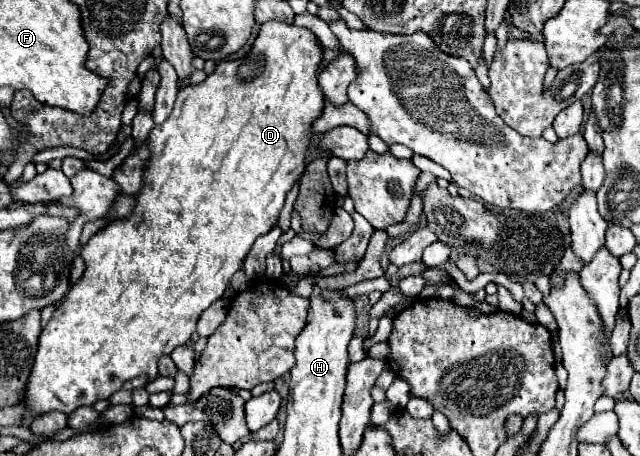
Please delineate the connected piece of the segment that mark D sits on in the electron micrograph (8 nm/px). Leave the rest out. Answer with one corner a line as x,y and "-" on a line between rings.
268,21
262,25
250,53
242,59
236,59
232,63
220,61
216,65
216,71
206,77
206,81
198,85
186,85
178,91
174,111
170,117
152,129
148,135
150,141
150,151
152,159
146,165
144,171
144,187
136,195
136,207
130,217
126,219
116,219
112,221
106,229
98,231
88,245
80,251
80,257
84,259
86,271
78,279
76,285
70,287
70,291
64,295
64,299
58,303
52,319
40,333
38,341
38,353
34,359
34,367
28,379
28,389
24,391
24,407
32,411
36,417
50,413
50,411
62,411
70,415
82,405
94,405
96,401
108,399
112,393
122,389
122,385
134,377
140,377
142,373
148,375
152,381
158,377
156,363
162,355
170,355
178,345
186,345
190,341
192,333
196,331
196,321
202,315
204,309
208,309
214,301
218,301
230,283
230,277
242,267
244,257
248,255
250,247
260,235
266,235
276,223
280,209
284,207
284,197
292,189
292,185
302,177
304,173
304,155
306,149
310,147
310,125
316,117
320,117
324,109
324,95
318,87
318,77
316,69
322,59
322,49
316,43
316,37
310,29
296,27
296,25
286,25
280,21

